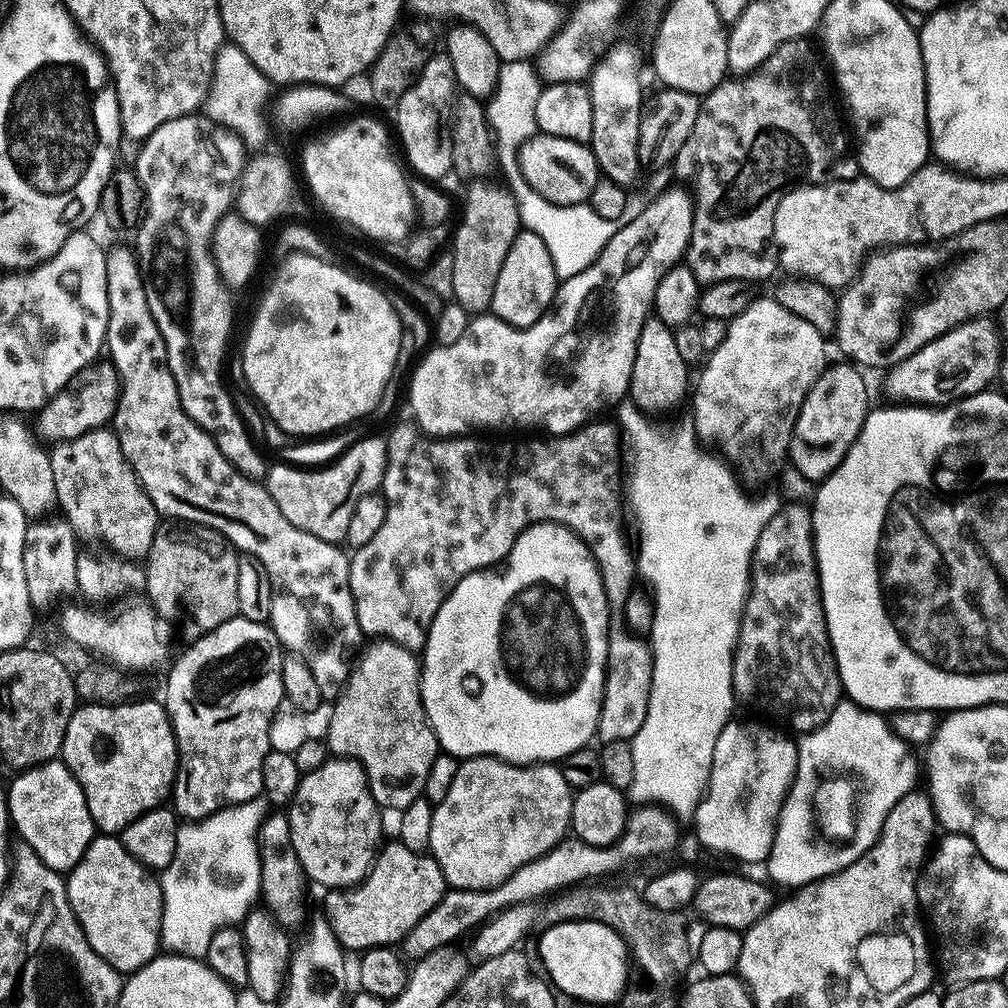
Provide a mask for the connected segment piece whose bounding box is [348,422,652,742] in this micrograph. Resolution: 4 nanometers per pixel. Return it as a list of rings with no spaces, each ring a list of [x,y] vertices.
[[[589,422],[582,428],[577,428],[575,432],[567,432],[565,436],[549,435],[548,440],[520,440],[517,444],[487,444],[486,441],[471,440],[471,435],[461,434],[451,438],[437,438],[425,434],[415,423],[400,424],[392,433],[387,433],[386,443],[388,445],[388,461],[384,471],[384,483],[382,485],[382,495],[386,502],[386,522],[382,522],[378,534],[366,542],[366,546],[355,549],[351,553],[348,569],[350,570],[350,590],[354,598],[354,606],[358,614],[358,626],[361,633],[368,638],[379,638],[382,640],[393,640],[398,646],[409,648],[411,652],[419,653],[424,644],[428,641],[428,631],[432,625],[432,620],[438,614],[442,602],[466,578],[471,572],[480,572],[483,568],[490,568],[494,564],[505,560],[518,538],[532,524],[543,524],[551,522],[553,524],[564,524],[581,536],[584,543],[592,551],[592,556],[596,560],[596,565],[600,567],[600,577],[602,586],[606,590],[608,599],[608,669],[604,679],[604,697],[600,707],[600,717],[596,723],[596,736],[603,742],[618,742],[626,740],[631,742],[642,730],[642,722],[646,722],[646,710],[650,706],[650,690],[652,689],[652,650],[649,641],[643,635],[637,634],[628,627],[627,620],[624,619],[624,603],[626,598],[634,590],[632,584],[638,580],[638,560],[634,555],[634,548],[628,545],[628,536],[624,533],[624,510],[626,514],[626,480],[620,477],[620,444],[622,448],[622,432],[615,423],[596,424],[600,422]]]

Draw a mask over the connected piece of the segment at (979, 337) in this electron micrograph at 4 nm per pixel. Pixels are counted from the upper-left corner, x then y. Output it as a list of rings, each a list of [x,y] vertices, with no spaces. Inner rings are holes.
[[[991,315],[976,316],[964,324],[943,332],[926,346],[922,346],[910,358],[887,369],[884,392],[889,401],[903,402],[908,406],[943,406],[954,404],[985,391],[1000,371],[1001,333]]]

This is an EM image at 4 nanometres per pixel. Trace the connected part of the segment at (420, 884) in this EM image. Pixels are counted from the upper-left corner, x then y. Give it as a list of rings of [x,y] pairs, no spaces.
[[[399,842],[385,843],[372,861],[372,868],[367,876],[359,884],[351,888],[334,888],[323,893],[322,915],[330,922],[330,930],[334,930],[340,947],[349,953],[359,954],[366,948],[399,945],[404,936],[410,934],[410,930],[414,930],[414,926],[418,926],[418,922],[422,922],[422,918],[426,918],[426,914],[430,914],[434,906],[438,906],[445,891],[444,875],[433,856],[410,850]]]

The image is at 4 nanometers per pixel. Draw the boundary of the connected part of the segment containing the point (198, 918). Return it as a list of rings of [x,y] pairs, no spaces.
[[[257,798],[250,802],[242,802],[235,804],[229,808],[218,810],[214,814],[210,814],[205,820],[193,820],[191,822],[184,822],[176,829],[176,849],[174,850],[174,858],[170,862],[168,868],[163,869],[162,875],[159,877],[160,889],[164,895],[164,909],[162,910],[162,922],[160,923],[160,942],[161,945],[169,953],[178,956],[195,956],[197,958],[207,957],[210,950],[210,938],[214,938],[214,934],[219,928],[225,926],[236,926],[243,921],[244,917],[249,912],[253,911],[254,905],[252,904],[261,899],[260,895],[260,827],[264,821],[264,817],[269,815],[270,808],[263,804],[263,799]]]

